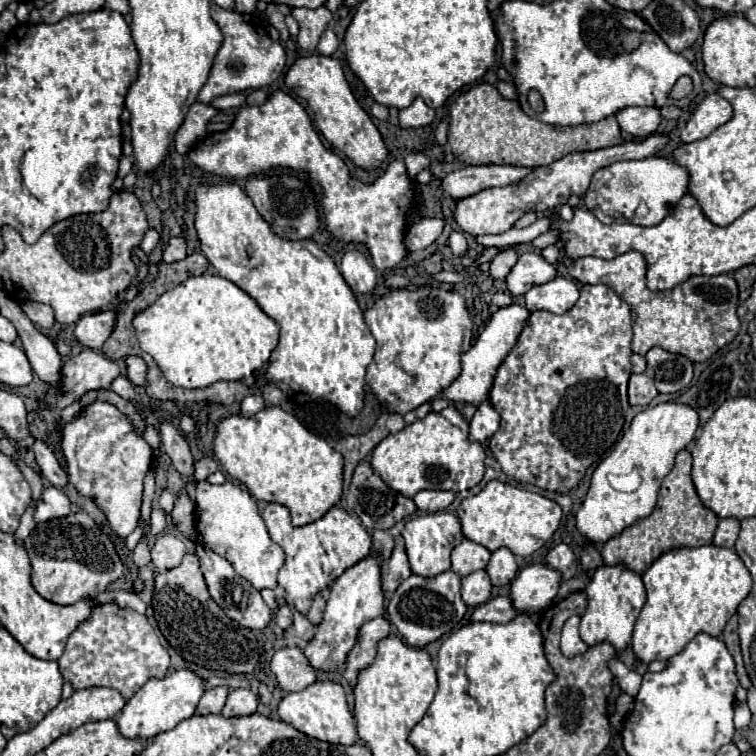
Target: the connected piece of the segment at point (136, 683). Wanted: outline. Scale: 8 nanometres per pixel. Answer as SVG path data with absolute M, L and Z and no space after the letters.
M116 603L96 605L88 621L84 621L66 643L64 655L58 659L60 673L74 689L84 687L114 687L124 699L130 699L148 679L164 677L170 667L170 657L160 645L146 615L132 609L122 609Z

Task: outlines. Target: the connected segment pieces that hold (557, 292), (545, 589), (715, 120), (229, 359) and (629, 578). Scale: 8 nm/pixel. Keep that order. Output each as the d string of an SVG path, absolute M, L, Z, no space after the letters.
M556 277L554 281L536 285L524 295L524 303L528 311L544 309L558 315L572 309L576 301L578 301L578 287L574 281L566 277Z
M548 565L524 567L510 585L510 601L514 609L534 615L552 605L560 587L560 573Z
M718 93L706 95L692 117L688 119L686 127L680 133L680 139L684 143L692 143L698 139L708 137L716 127L724 125L732 117L732 105Z
M206 273L190 277L172 291L166 291L154 305L136 315L134 329L140 347L154 357L164 377L172 385L186 389L208 387L216 381L238 381L252 375L270 359L270 353L276 349L280 339L280 325L268 317L248 293L220 275Z
M602 565L594 571L590 583L584 587L584 593L588 597L588 607L582 613L582 623L580 623L582 641L588 647L598 643L610 643L616 649L616 653L624 651L630 643L634 623L646 603L642 577L634 571L628 571L622 565L616 565L616 567Z

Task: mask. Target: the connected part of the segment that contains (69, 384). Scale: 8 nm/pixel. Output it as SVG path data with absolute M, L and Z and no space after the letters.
M84 349L80 355L76 357L70 357L64 361L64 367L62 367L62 395L56 397L56 393L50 389L48 391L48 403L52 407L58 407L58 409L64 409L66 405L70 405L72 401L80 399L84 393L92 391L92 389L110 389L110 383L118 377L118 365L116 361L108 359L106 355L102 355L100 351L92 351L92 349Z

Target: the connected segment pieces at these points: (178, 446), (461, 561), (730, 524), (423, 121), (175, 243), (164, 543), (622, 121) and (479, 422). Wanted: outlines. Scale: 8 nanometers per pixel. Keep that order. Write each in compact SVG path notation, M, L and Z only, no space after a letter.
M172 419L160 421L160 435L162 435L162 451L170 457L170 463L182 473L182 477L192 475L192 453L184 439L184 435L178 431L178 427L172 423Z
M464 539L460 545L452 551L452 571L460 577L470 575L478 569L484 569L490 559L490 551L470 539Z
M732 517L730 519L720 519L716 535L714 535L714 545L732 549L738 533L740 533L740 521L738 519L732 519Z
M420 97L414 99L414 103L406 109L400 109L398 113L402 127L426 127L434 121L434 109L430 109Z
M172 237L164 251L164 263L176 263L178 259L184 257L186 257L186 241L180 237Z
M162 535L154 541L150 553L152 553L152 563L160 571L174 569L182 563L182 557L186 555L186 543L176 535Z
M626 107L616 113L622 131L634 137L648 137L660 125L660 111L656 107Z
M486 399L484 403L478 405L478 411L470 421L470 439L486 443L496 433L498 425L500 425L500 415L498 411L494 411L492 403Z

